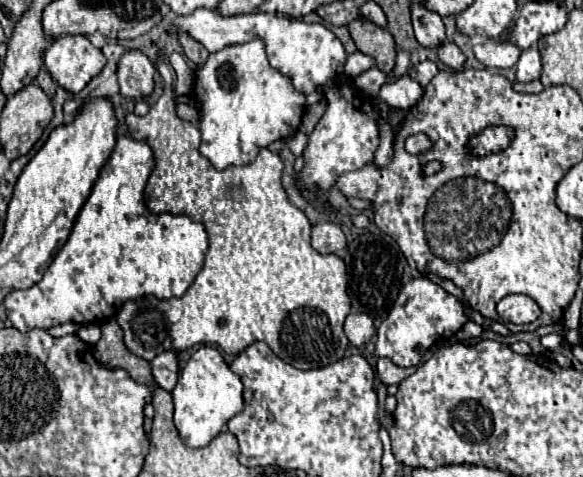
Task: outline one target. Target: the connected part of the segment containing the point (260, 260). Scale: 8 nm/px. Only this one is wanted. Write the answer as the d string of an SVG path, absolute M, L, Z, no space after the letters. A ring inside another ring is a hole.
M165 87L165 93L147 115L137 117L135 113L129 113L127 129L129 137L145 141L155 157L155 167L145 187L147 209L151 213L187 215L193 221L203 223L209 235L209 251L201 273L181 299L159 301L149 297L127 301L119 309L117 323L123 329L125 347L133 355L151 361L163 351L185 351L197 343L215 343L225 353L237 355L247 345L265 341L277 357L297 369L319 369L343 359L349 345L343 333L343 321L351 311L345 263L337 255L321 255L311 247L311 223L303 211L287 201L281 187L283 161L279 155L261 149L257 159L249 165L229 167L227 171L213 169L211 163L199 155L199 129L189 121L179 119L175 113L173 87Z

